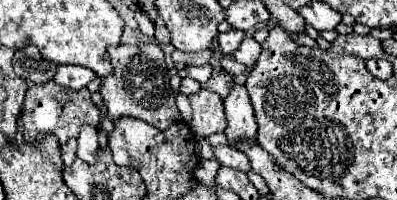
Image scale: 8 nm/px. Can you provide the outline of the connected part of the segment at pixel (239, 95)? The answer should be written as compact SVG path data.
M234 83L230 95L226 97L226 137L232 147L238 143L256 143L256 117L252 111L252 103L248 99L248 91L244 85Z

